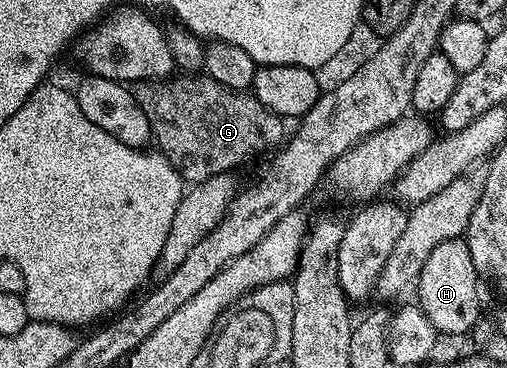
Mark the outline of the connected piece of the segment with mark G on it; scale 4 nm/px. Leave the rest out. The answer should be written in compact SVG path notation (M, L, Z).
M180 74L172 82L169 88L164 82L137 83L134 95L138 106L142 106L146 114L148 125L152 127L152 140L155 147L167 156L185 181L199 182L209 180L211 176L217 176L223 172L231 173L236 170L232 168L238 167L243 160L248 160L251 156L266 151L267 148L275 149L285 139L285 121L266 106L262 106L262 102L258 102L248 92L230 90L214 82L207 74Z

